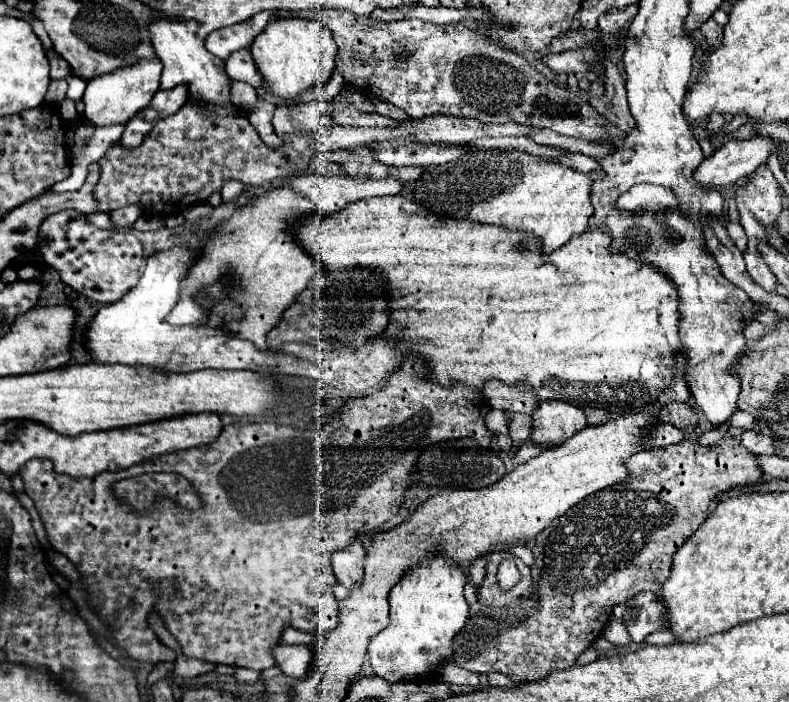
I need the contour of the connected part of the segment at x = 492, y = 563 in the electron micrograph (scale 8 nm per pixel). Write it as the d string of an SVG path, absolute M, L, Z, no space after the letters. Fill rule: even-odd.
M493 552L487 556L487 574L485 574L485 580L481 584L481 592L479 592L479 600L485 602L485 604L495 604L495 606L505 606L505 604L513 604L519 596L523 594L529 594L531 590L531 574L529 574L529 568L523 560L515 558L515 564L521 572L521 580L517 586L513 586L511 590L503 592L499 586L497 586L497 568L499 568L499 562L503 558L515 558L511 556L509 552Z

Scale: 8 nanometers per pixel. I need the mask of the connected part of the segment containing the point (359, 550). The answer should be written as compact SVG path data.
M357 536L357 540L353 540L347 548L337 550L331 556L331 566L333 566L335 578L347 588L359 586L361 578L363 578L363 558L365 558L363 538Z

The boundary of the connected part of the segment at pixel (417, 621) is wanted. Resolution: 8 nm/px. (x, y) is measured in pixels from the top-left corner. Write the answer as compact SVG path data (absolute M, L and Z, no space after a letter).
M441 554L425 558L421 560L421 564L415 564L413 568L409 568L409 572L405 572L405 576L389 592L389 606L391 606L389 626L383 628L369 642L369 660L377 676L381 676L387 682L419 678L429 674L439 664L439 660L453 654L451 640L465 626L465 620L469 616L469 604L463 596L465 584L467 584L467 576L463 568L459 564L453 564L453 560L445 560L445 556Z

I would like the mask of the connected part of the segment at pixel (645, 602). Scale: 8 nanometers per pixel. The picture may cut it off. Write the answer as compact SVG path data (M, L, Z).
M639 592L633 600L617 604L613 608L613 620L625 624L631 642L635 644L641 644L651 632L669 628L667 608L653 592Z

